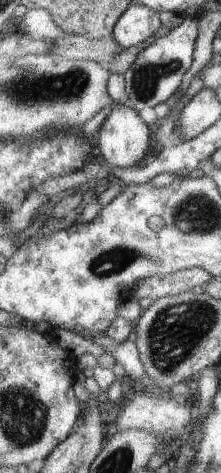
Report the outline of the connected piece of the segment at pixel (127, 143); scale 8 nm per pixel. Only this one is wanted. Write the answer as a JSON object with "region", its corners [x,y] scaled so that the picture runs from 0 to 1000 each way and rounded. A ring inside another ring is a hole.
{"region":[[[525,220],[448,275],[443,326],[511,351],[620,353],[692,313],[683,277],[606,228]]]}

